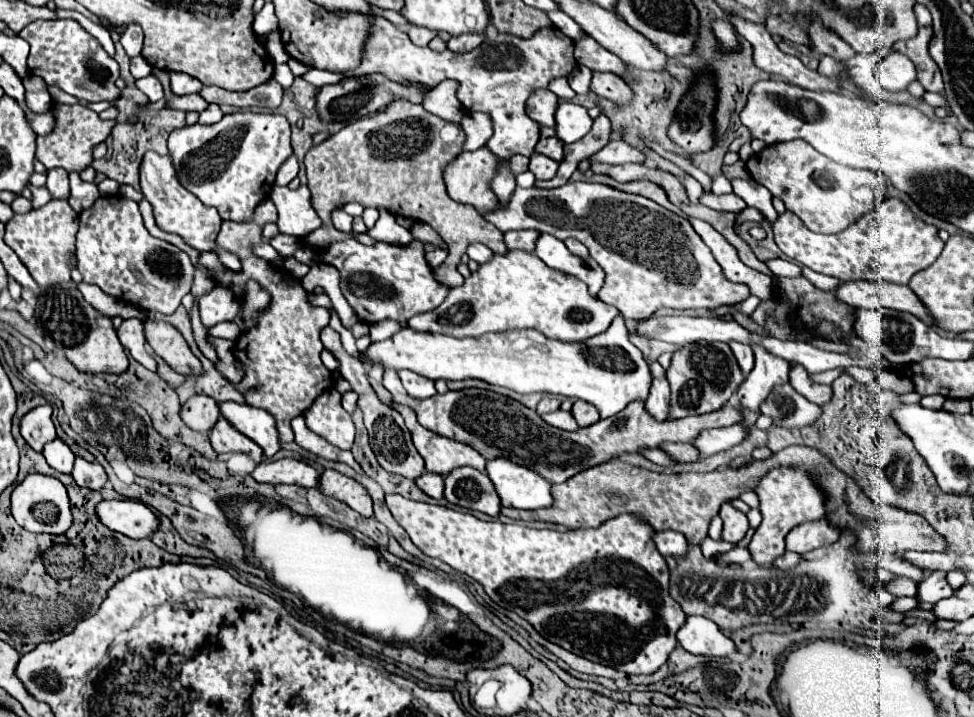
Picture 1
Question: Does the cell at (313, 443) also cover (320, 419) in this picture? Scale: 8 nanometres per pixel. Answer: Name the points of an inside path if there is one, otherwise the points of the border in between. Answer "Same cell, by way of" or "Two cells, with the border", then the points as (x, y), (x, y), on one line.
Two cells, with the border (304, 415), (306, 427), (310, 431), (319, 435), (334, 447), (338, 447), (338, 449), (351, 450)

